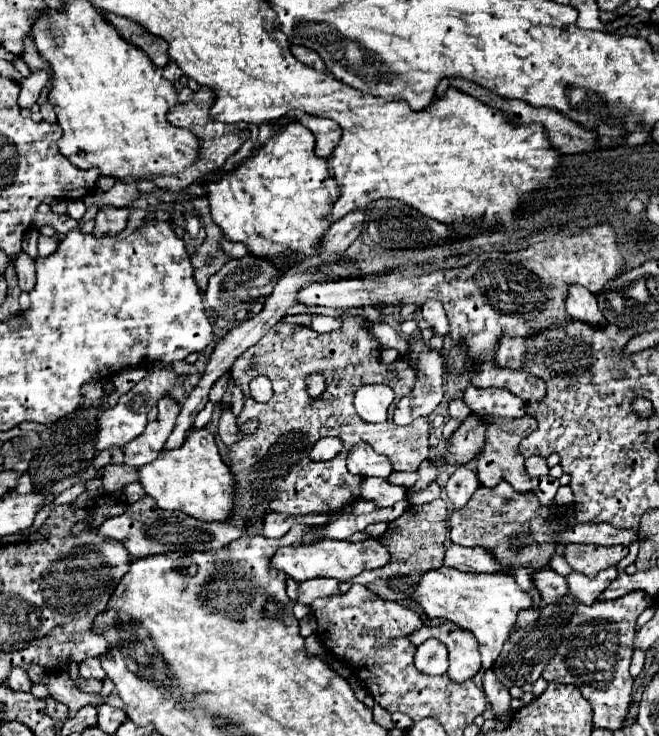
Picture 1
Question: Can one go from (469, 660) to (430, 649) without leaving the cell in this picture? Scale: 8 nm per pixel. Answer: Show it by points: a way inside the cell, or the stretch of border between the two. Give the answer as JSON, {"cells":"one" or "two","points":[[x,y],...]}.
{"cells":"two","points":[[416,647],[432,637],[443,642],[448,650],[449,667],[447,673]]}

